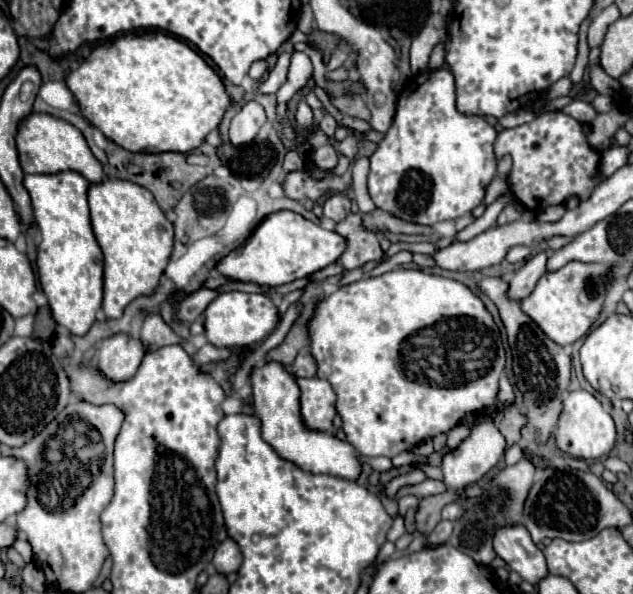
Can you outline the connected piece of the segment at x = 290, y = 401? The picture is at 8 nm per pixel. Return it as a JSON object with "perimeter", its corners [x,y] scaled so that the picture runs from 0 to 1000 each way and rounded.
{"perimeter":[[[422,609],[415,620],[400,620],[393,636],[400,653],[400,687],[403,700],[412,707],[415,741],[425,744],[444,771],[460,774],[472,788],[494,798],[523,798],[545,808],[564,808],[570,781],[561,754],[520,727],[494,727],[482,721],[472,694],[472,650],[460,626],[453,626],[441,609]]]}

